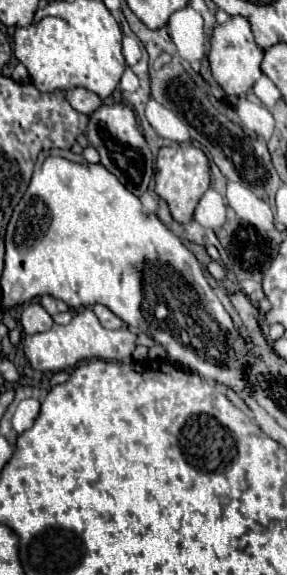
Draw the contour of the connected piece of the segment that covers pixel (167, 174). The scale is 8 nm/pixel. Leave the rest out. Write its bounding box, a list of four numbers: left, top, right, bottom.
[156,146,210,222]

